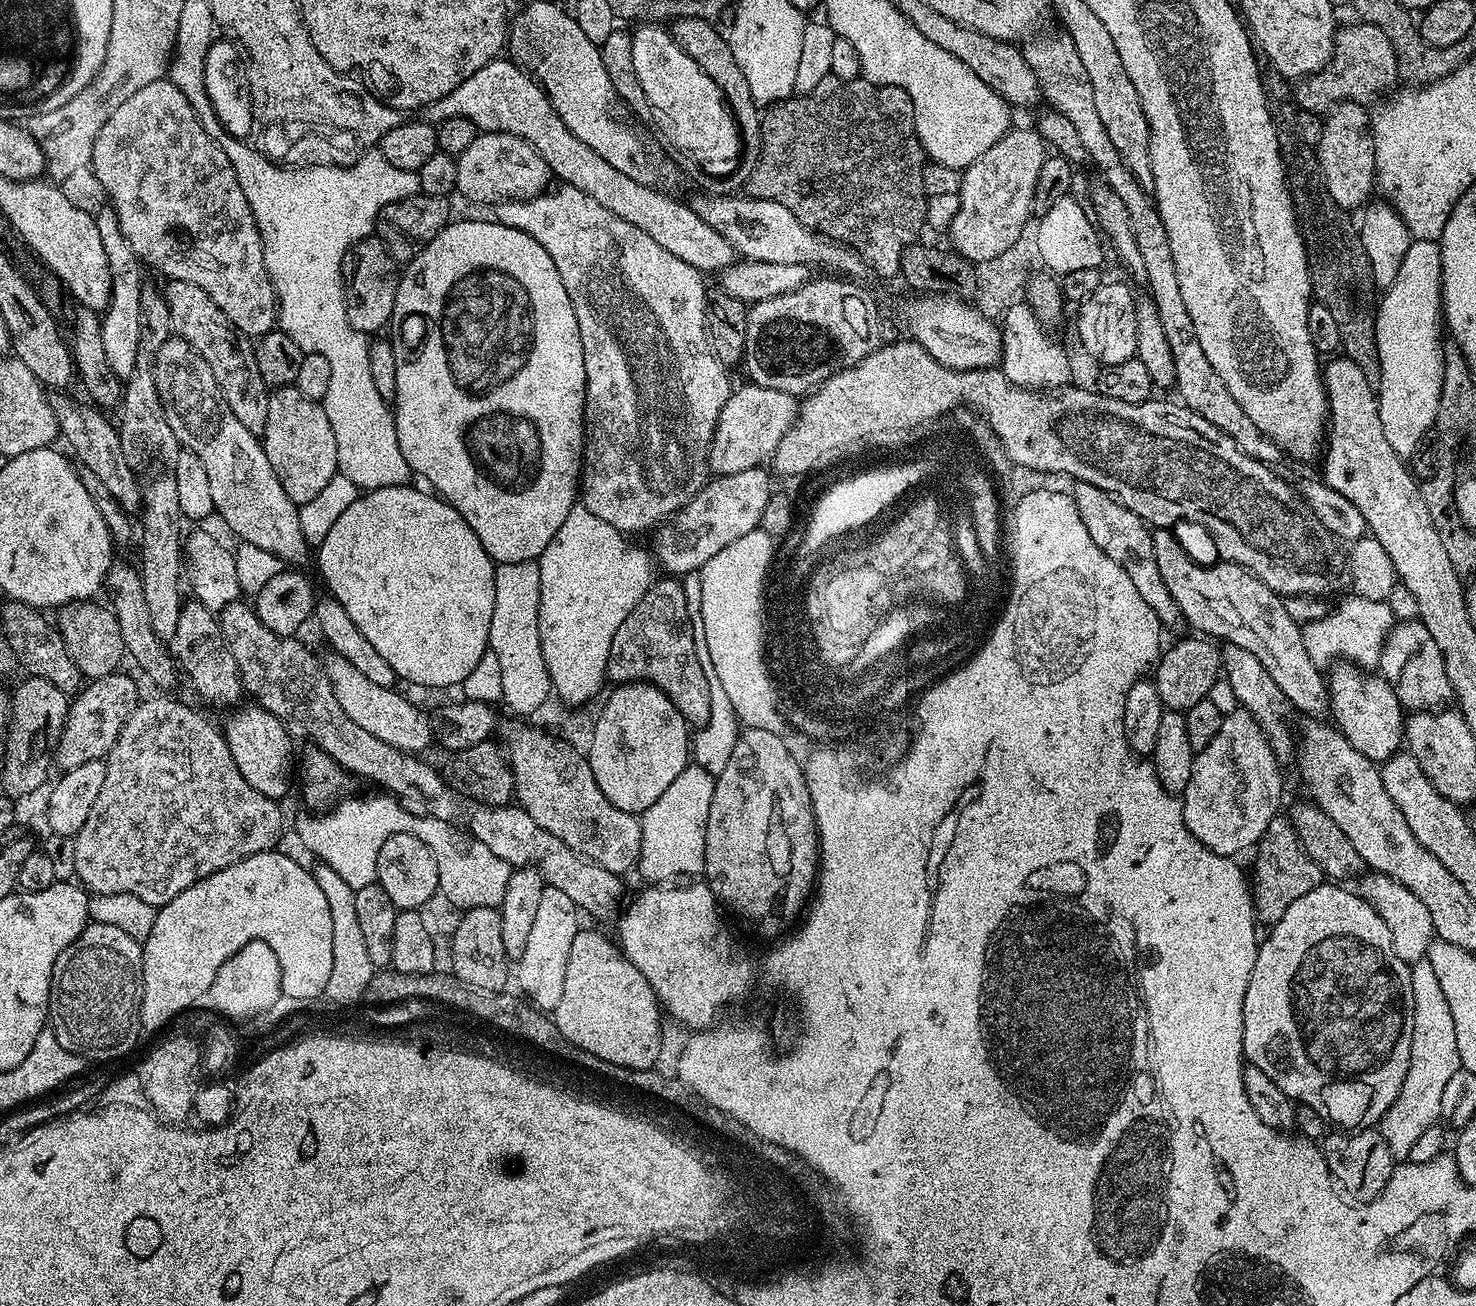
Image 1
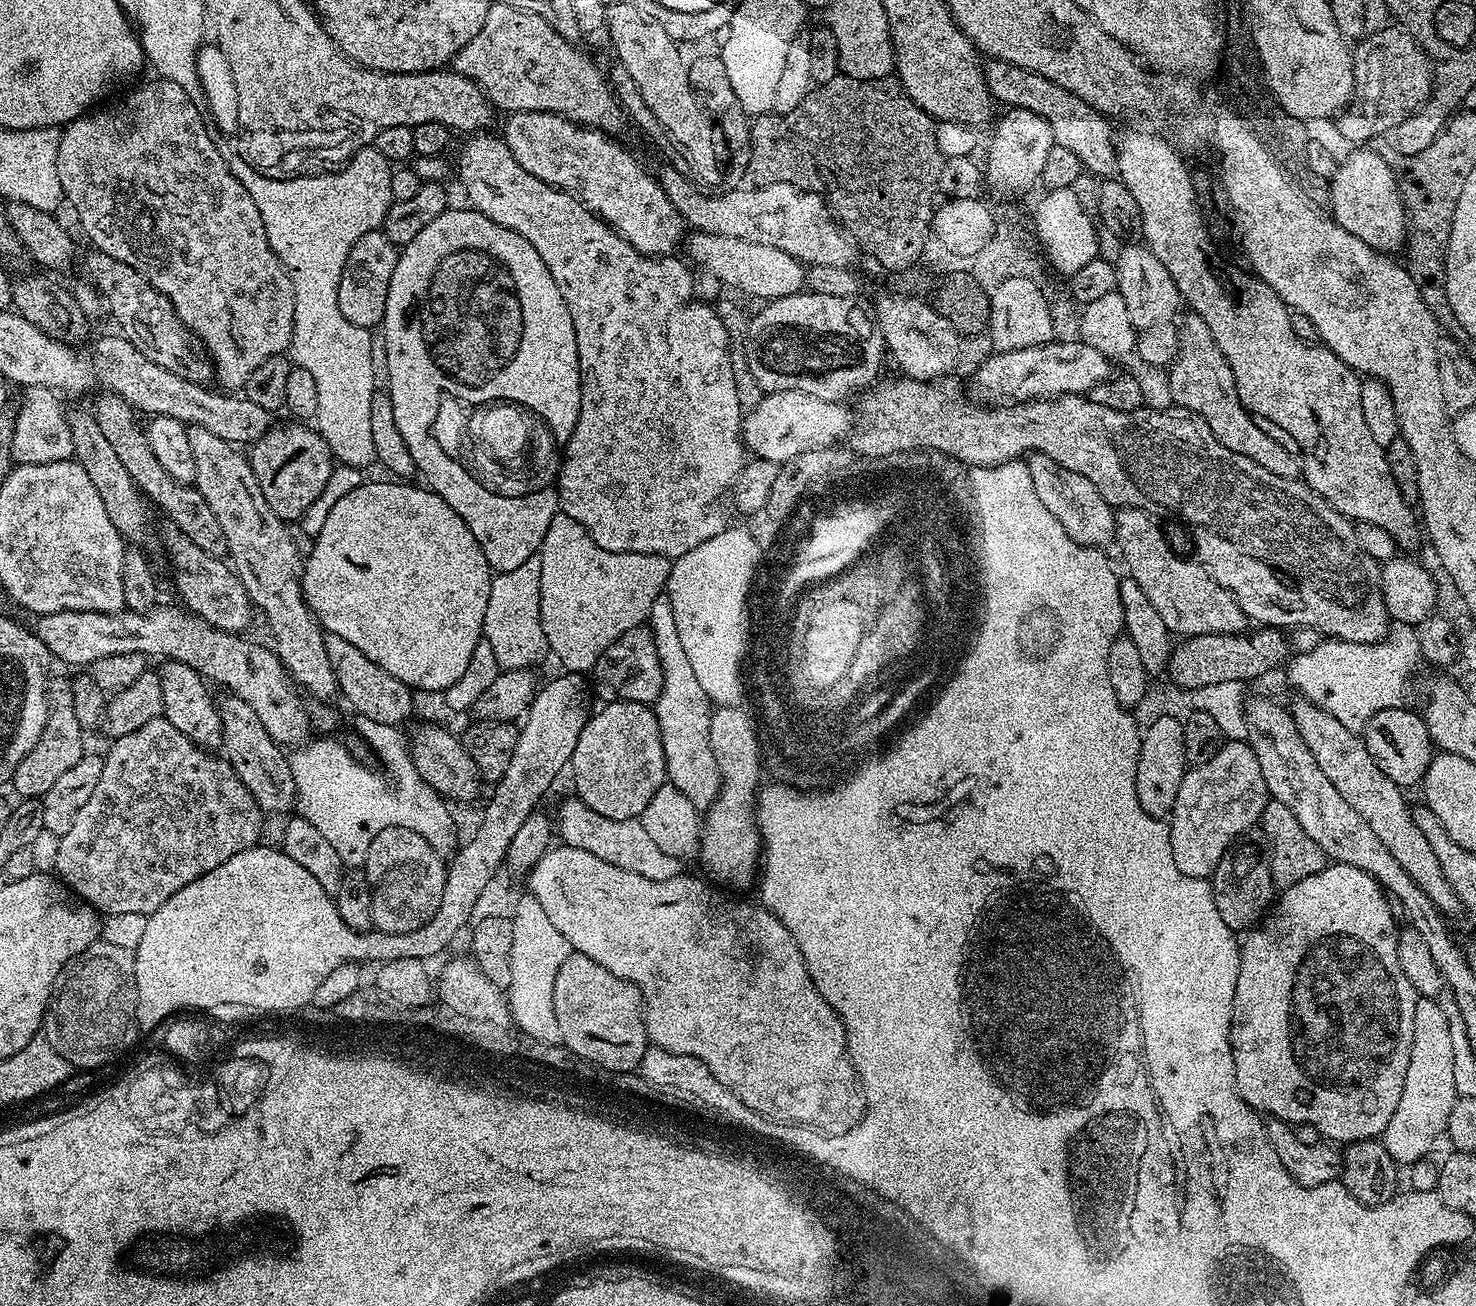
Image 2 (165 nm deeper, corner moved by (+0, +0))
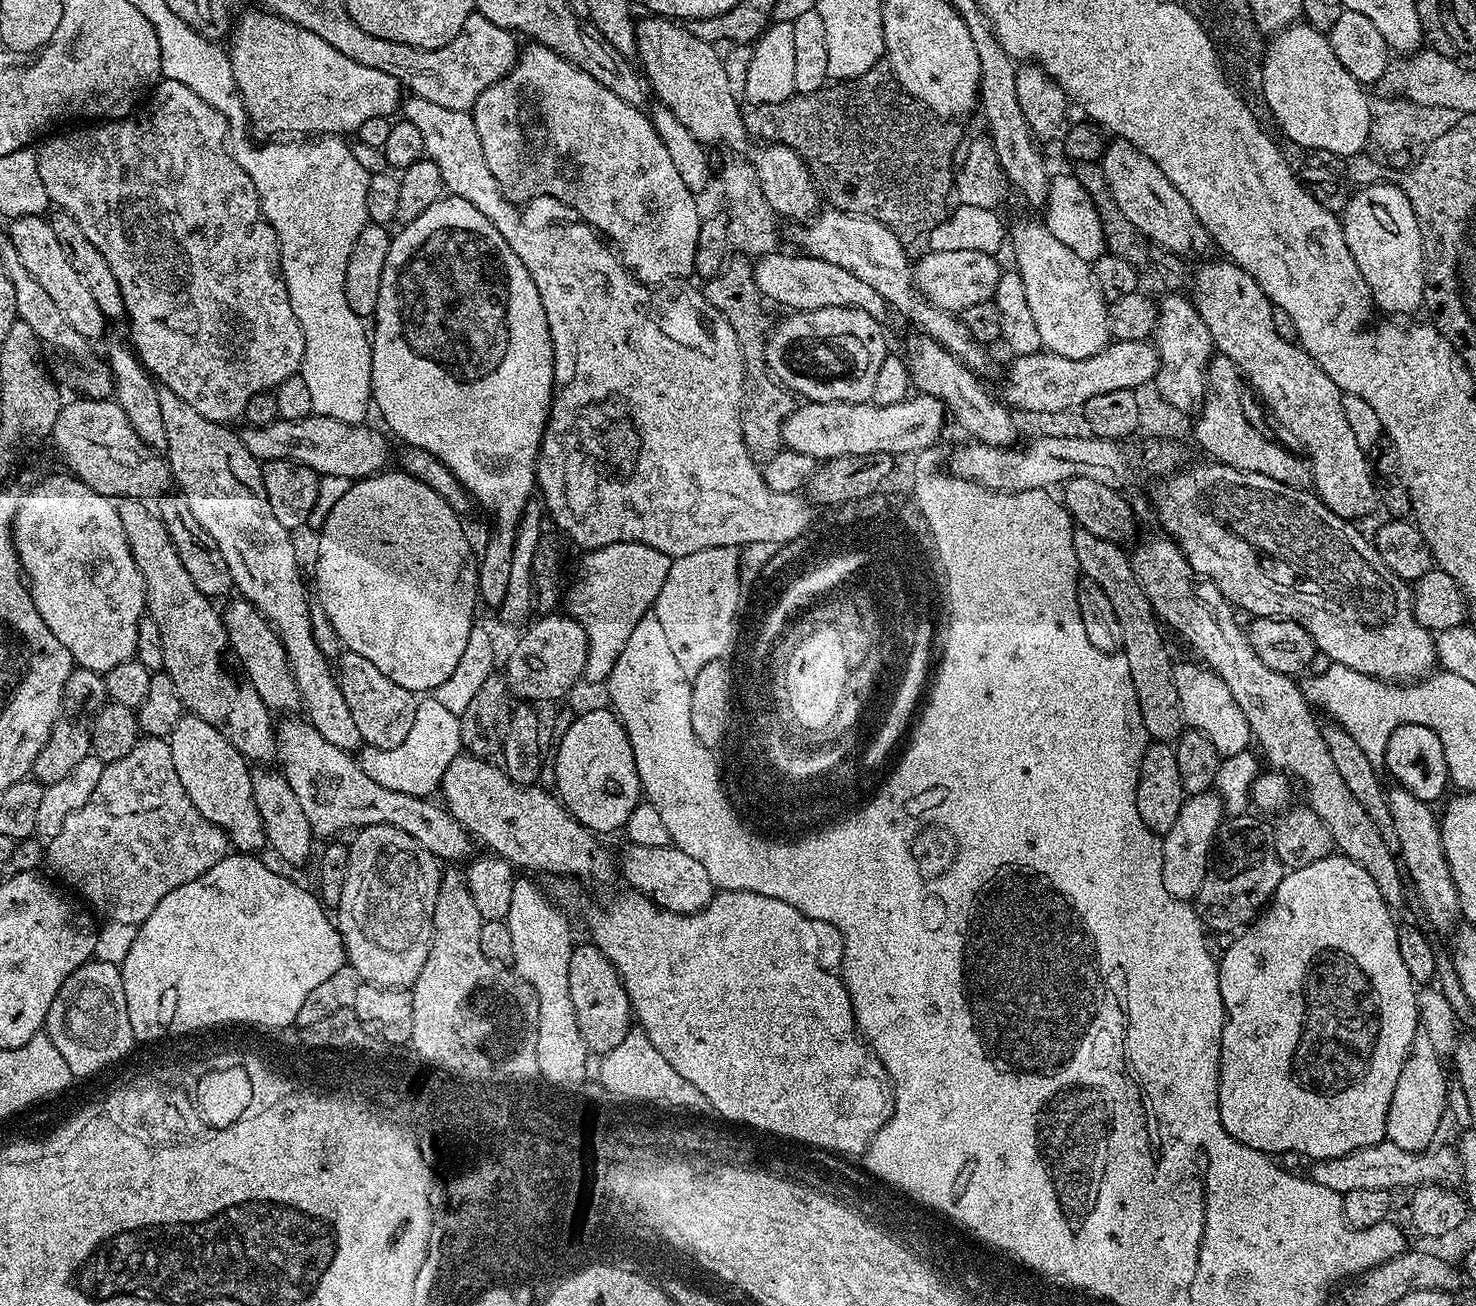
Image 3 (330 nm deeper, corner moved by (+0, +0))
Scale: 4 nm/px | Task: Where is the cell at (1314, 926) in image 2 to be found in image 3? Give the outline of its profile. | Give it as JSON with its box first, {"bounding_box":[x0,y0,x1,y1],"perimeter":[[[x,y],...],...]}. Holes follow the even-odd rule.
{"bounding_box":[1218,854,1420,1162],"perimeter":[[[1333,854],[1322,858],[1318,862],[1310,862],[1310,866],[1302,866],[1301,868],[1285,871],[1284,877],[1280,879],[1279,886],[1276,887],[1275,892],[1271,893],[1270,899],[1260,915],[1235,937],[1237,940],[1225,950],[1224,957],[1222,955],[1219,957],[1220,989],[1222,990],[1222,1002],[1224,1003],[1224,1029],[1222,1030],[1222,1042],[1220,1043],[1218,1106],[1220,1107],[1222,1126],[1238,1142],[1242,1142],[1259,1152],[1267,1152],[1269,1154],[1297,1152],[1300,1156],[1309,1156],[1309,1161],[1315,1162],[1326,1158],[1338,1158],[1342,1154],[1350,1154],[1359,1148],[1374,1146],[1385,1139],[1384,1131],[1386,1130],[1386,1118],[1390,1110],[1390,1098],[1394,1098],[1394,1090],[1398,1086],[1398,1074],[1402,1074],[1402,1066],[1406,1062],[1408,1052],[1412,1049],[1412,1043],[1416,1037],[1420,1019],[1420,1012],[1416,1009],[1418,988],[1413,983],[1410,974],[1407,973],[1405,963],[1402,962],[1401,951],[1398,950],[1398,934],[1396,933],[1398,924],[1396,920],[1392,921],[1392,916],[1394,916],[1393,909],[1389,908],[1387,902],[1382,898],[1382,894],[1378,894],[1378,886],[1374,886],[1374,878],[1370,878],[1370,874],[1366,874],[1366,870],[1362,870],[1362,866],[1358,866],[1355,862],[1349,860],[1348,857]]]}

